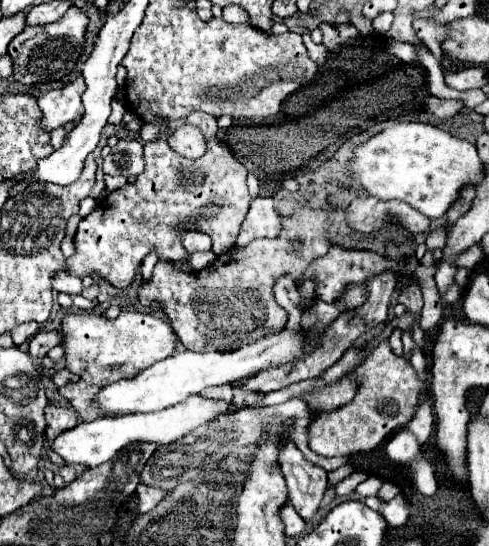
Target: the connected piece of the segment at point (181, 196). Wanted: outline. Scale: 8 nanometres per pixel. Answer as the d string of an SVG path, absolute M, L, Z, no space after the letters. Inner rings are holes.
M192 112L188 120L180 118L168 122L164 132L158 140L144 144L146 168L136 182L110 192L98 202L92 214L82 218L74 236L76 252L66 260L68 274L78 278L96 274L114 288L128 288L136 278L136 268L150 252L156 252L160 260L188 262L188 252L178 238L178 234L184 230L208 234L218 256L234 246L240 224L250 208L246 166L240 164L216 138L218 124L214 116ZM182 124L194 124L202 130L208 144L208 150L202 158L182 158L166 144L164 132L170 136L174 128Z

